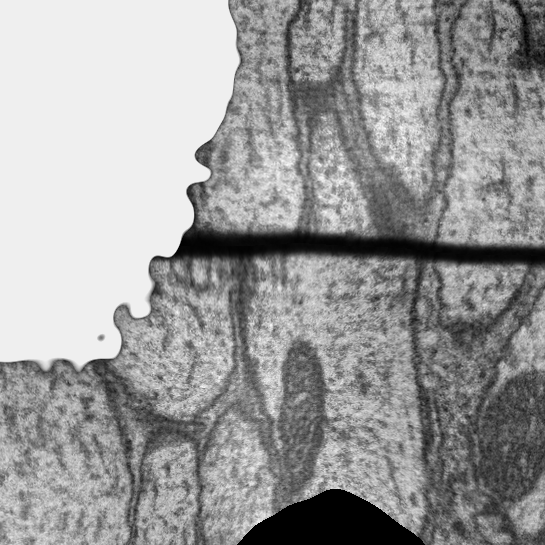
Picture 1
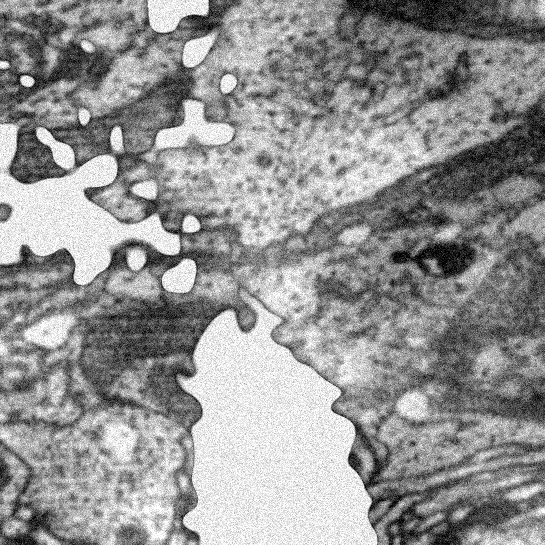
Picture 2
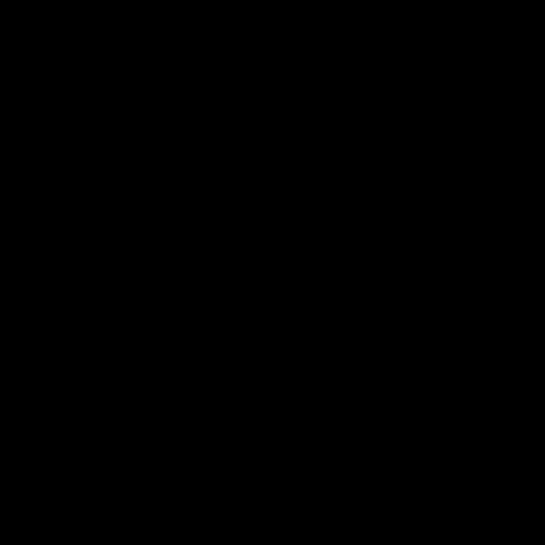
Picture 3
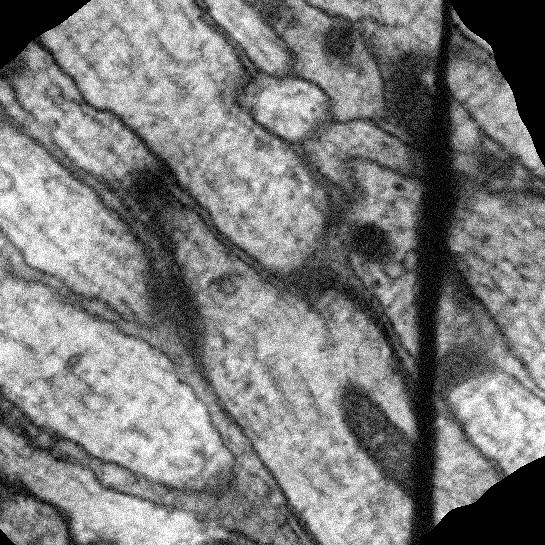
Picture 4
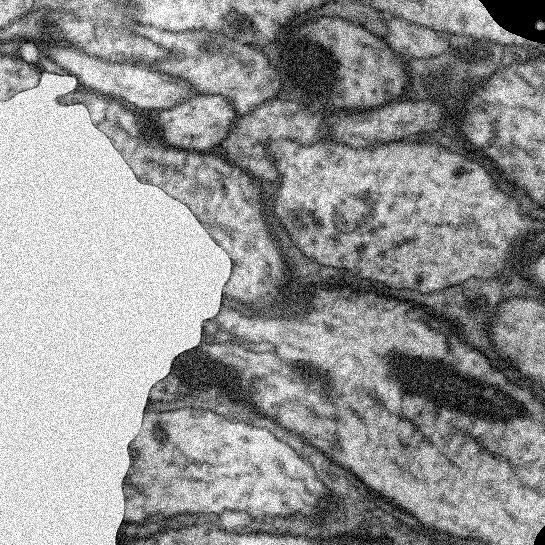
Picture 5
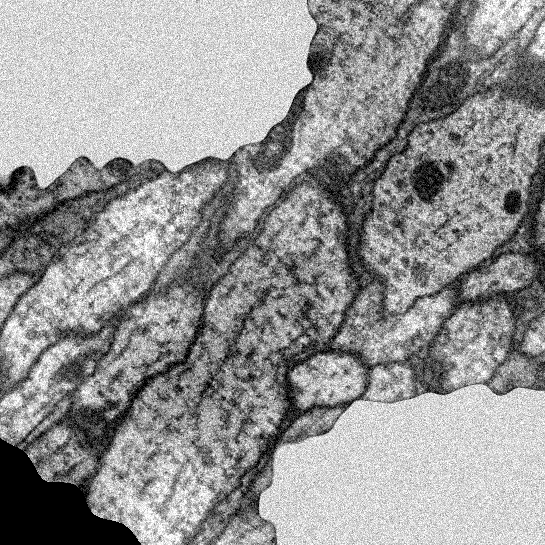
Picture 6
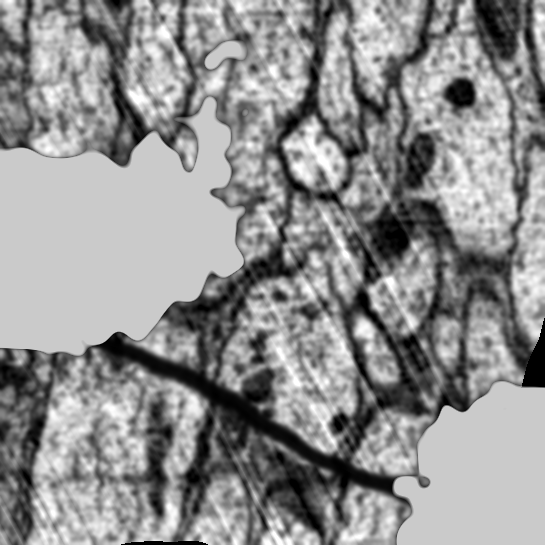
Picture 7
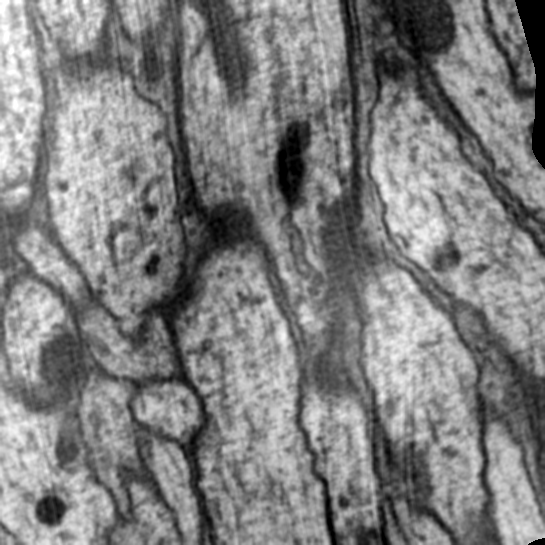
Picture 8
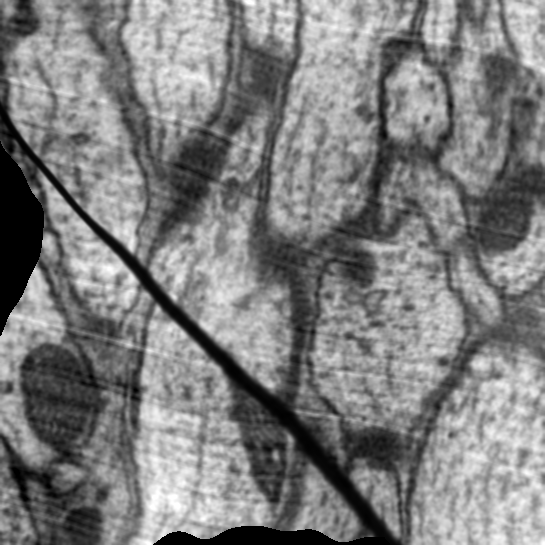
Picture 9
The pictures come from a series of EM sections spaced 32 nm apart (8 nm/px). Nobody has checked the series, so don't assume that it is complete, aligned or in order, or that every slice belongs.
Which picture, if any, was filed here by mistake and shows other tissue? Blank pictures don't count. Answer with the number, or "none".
2

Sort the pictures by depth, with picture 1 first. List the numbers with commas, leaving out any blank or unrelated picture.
1, 4, 9, 5, 8, 7, 6

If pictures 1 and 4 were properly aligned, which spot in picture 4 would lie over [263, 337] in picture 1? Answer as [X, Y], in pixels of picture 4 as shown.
[368, 347]

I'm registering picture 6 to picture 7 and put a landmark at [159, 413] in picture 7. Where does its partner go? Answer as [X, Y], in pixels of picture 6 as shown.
[380, 50]

